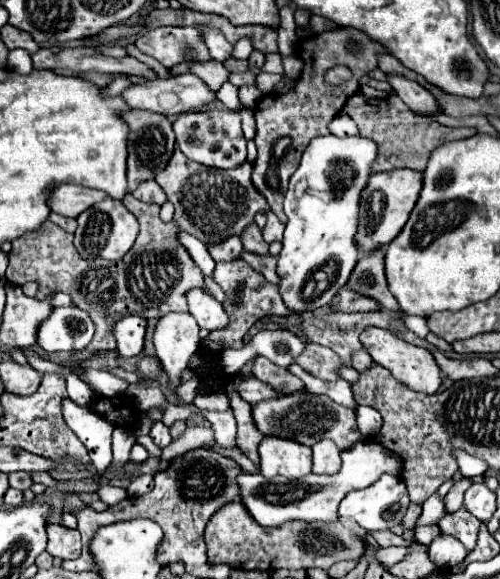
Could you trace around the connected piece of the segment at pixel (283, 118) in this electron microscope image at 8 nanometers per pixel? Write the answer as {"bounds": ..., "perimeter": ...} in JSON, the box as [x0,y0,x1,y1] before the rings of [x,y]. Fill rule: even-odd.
{"bounds":[252,27,390,223],"perimeter":[[[350,27],[330,29],[330,31],[324,31],[320,35],[312,35],[308,39],[302,39],[302,41],[306,41],[306,43],[300,43],[300,47],[296,51],[296,55],[300,59],[304,59],[304,69],[302,69],[300,79],[286,93],[264,95],[254,109],[254,113],[256,113],[254,143],[258,147],[258,157],[256,157],[252,181],[254,181],[256,189],[266,197],[266,201],[268,201],[270,209],[276,213],[276,217],[284,223],[286,223],[286,215],[282,211],[282,197],[286,193],[286,185],[288,185],[290,175],[298,169],[298,161],[300,161],[304,149],[308,147],[308,143],[316,135],[328,135],[330,133],[330,129],[328,129],[330,121],[342,111],[348,97],[352,97],[360,89],[360,85],[358,85],[360,77],[364,77],[366,73],[370,73],[378,67],[380,55],[390,55],[388,49],[384,49],[384,45],[380,45],[376,41],[368,41],[364,37],[364,33],[354,31]],[[352,37],[358,43],[362,43],[360,53],[350,53],[346,49],[346,41]],[[336,65],[348,65],[354,71],[354,81],[342,83],[338,87],[326,87],[324,85],[324,73]]]}

